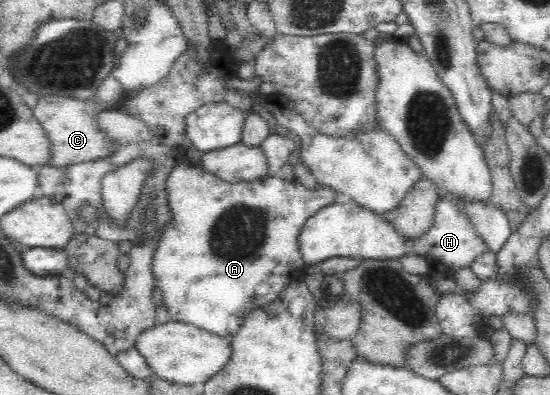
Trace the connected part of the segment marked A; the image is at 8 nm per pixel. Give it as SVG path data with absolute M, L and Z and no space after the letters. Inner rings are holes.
M182 166L174 167L168 175L168 202L170 202L170 208L172 208L172 221L164 227L162 231L162 237L157 242L157 248L154 252L154 259L152 261L152 271L154 272L154 283L156 287L159 287L162 297L164 299L164 307L170 314L170 320L178 321L194 325L199 329L206 332L215 333L220 337L234 336L238 332L242 325L244 325L246 315L251 312L262 308L262 306L276 301L281 295L282 289L289 287L290 281L300 277L302 271L304 271L304 262L302 256L299 255L298 249L298 234L302 224L311 216L314 215L319 209L326 207L327 205L340 202L343 197L338 193L338 190L332 188L332 186L326 186L322 182L318 182L314 189L308 189L299 182L298 179L292 178L291 180L281 179L279 175L268 175L258 179L256 181L237 181L230 183L224 181L220 177L212 174L210 171L206 171L201 166ZM260 283L267 283L270 285L268 293L264 296L257 296L255 287Z

